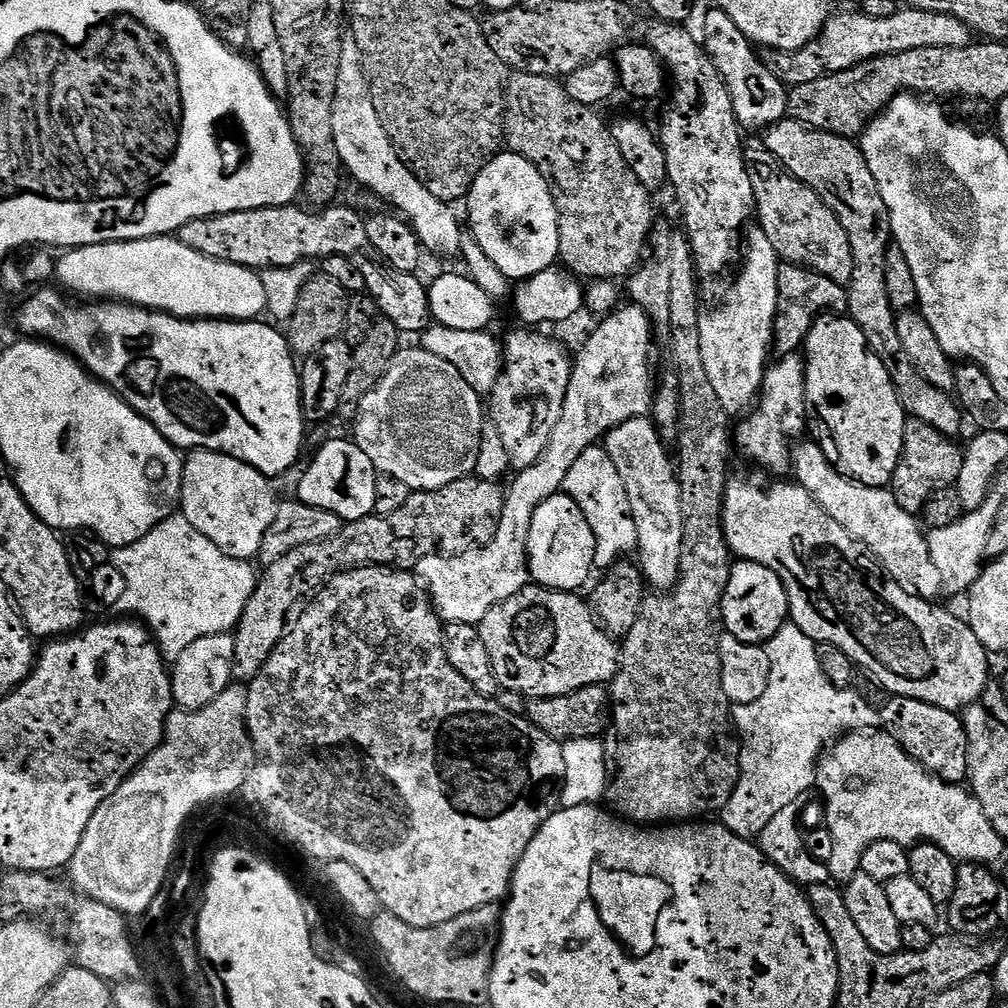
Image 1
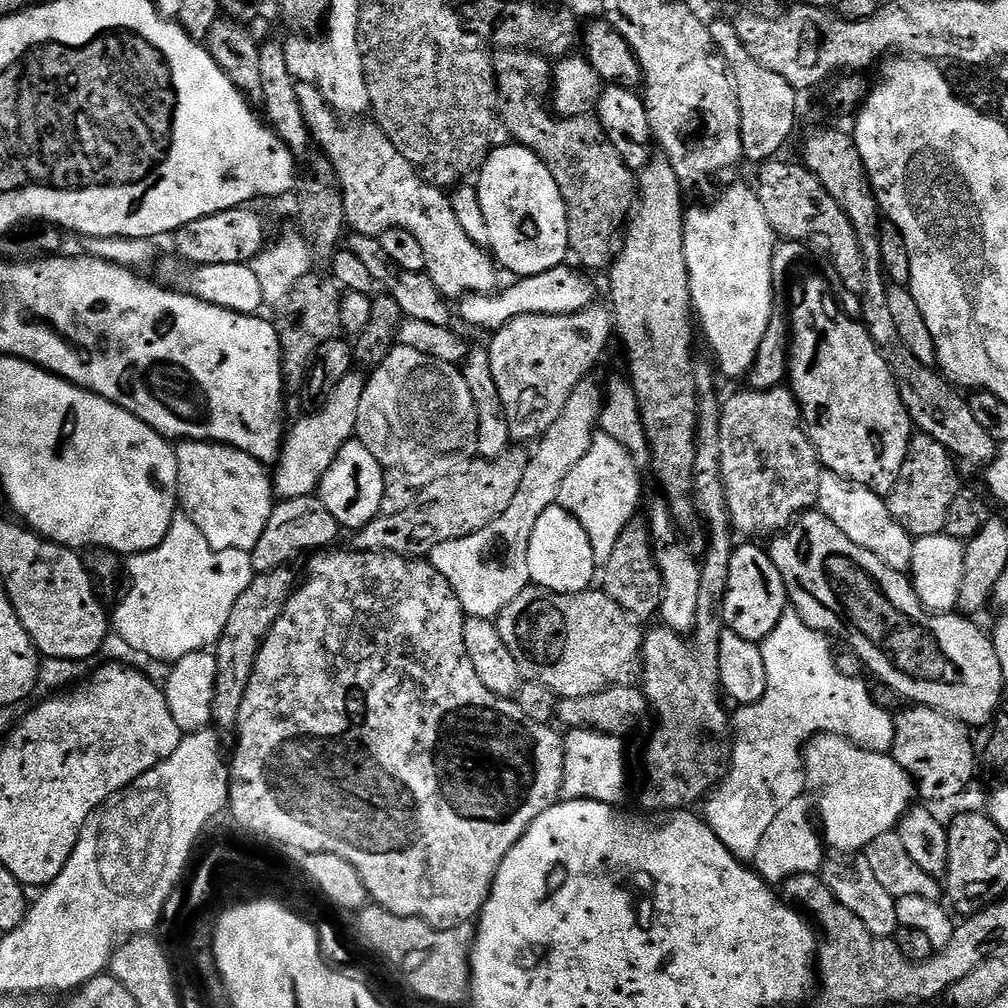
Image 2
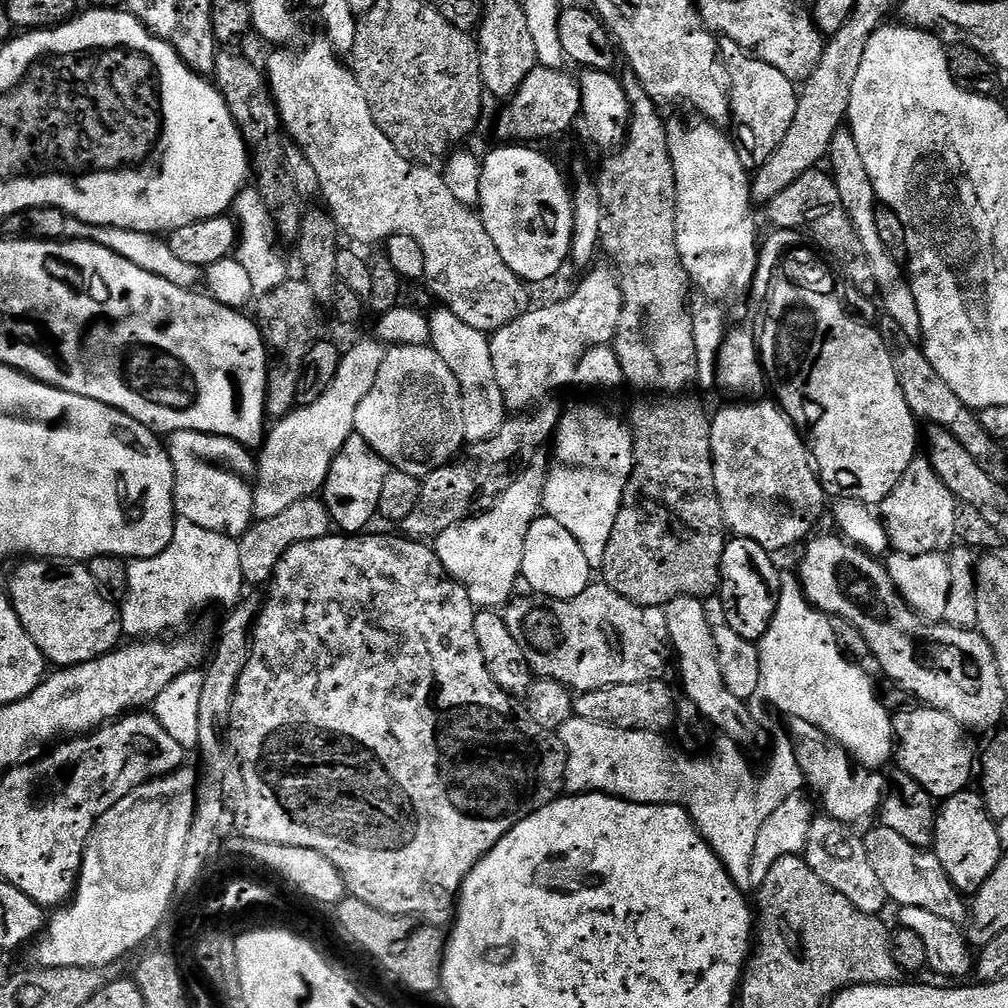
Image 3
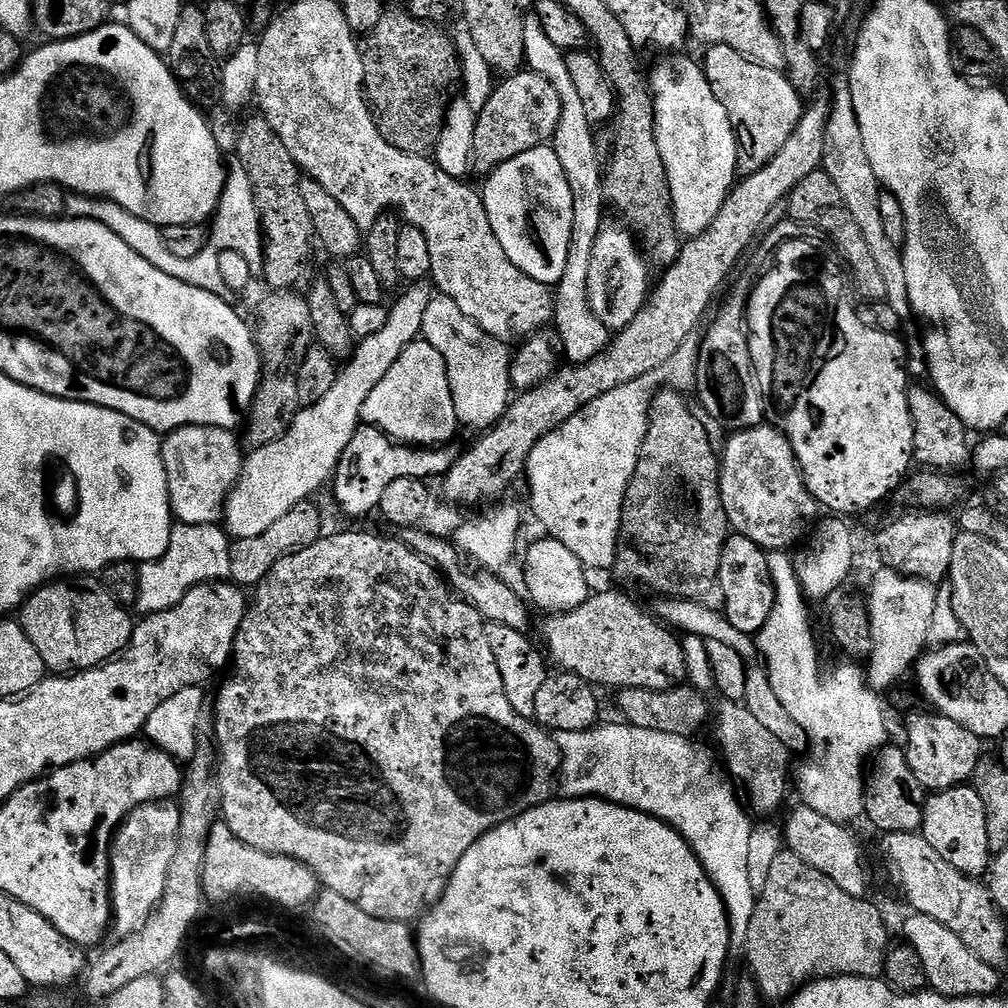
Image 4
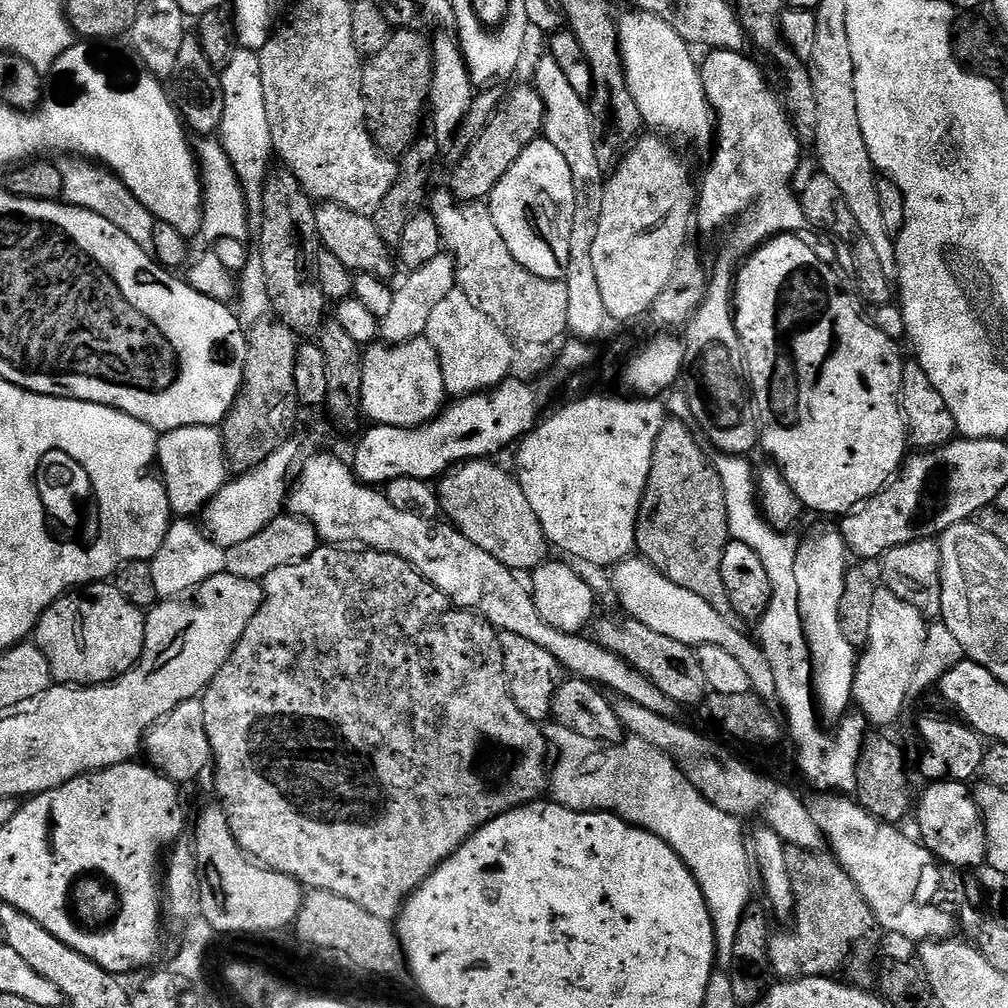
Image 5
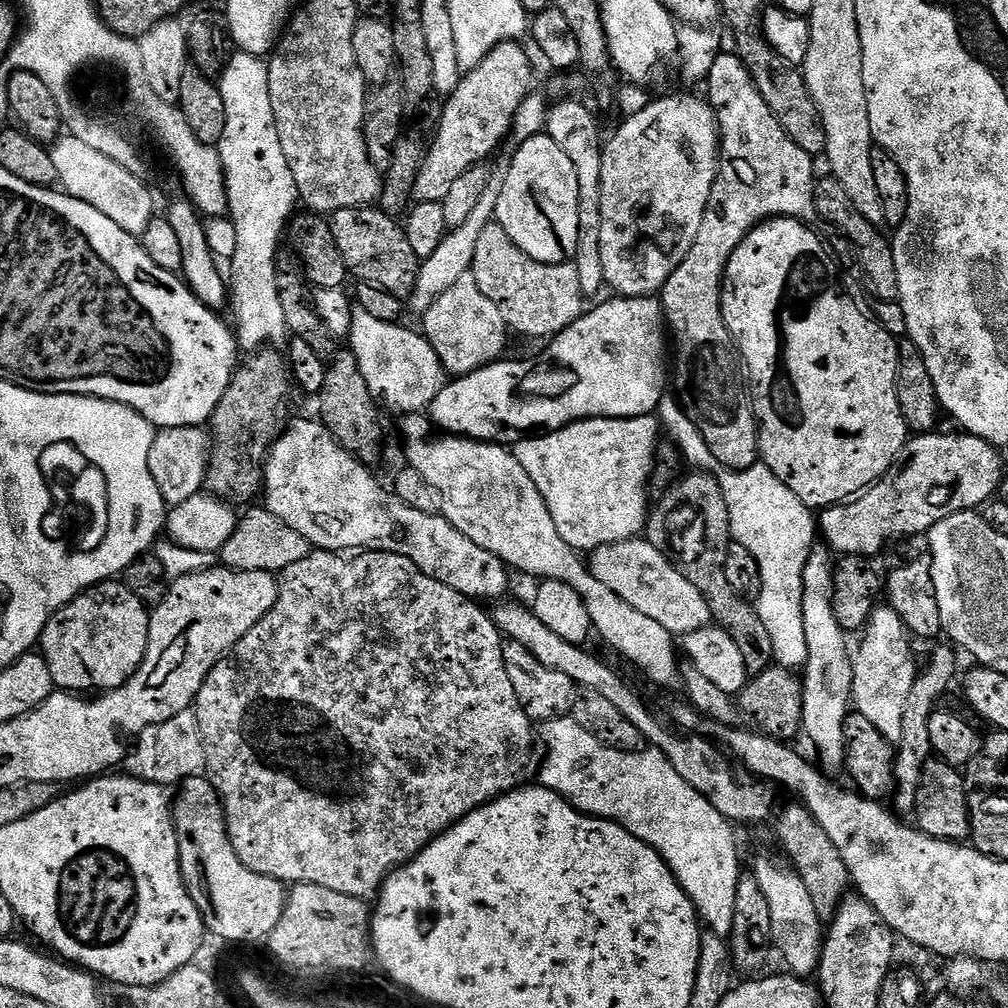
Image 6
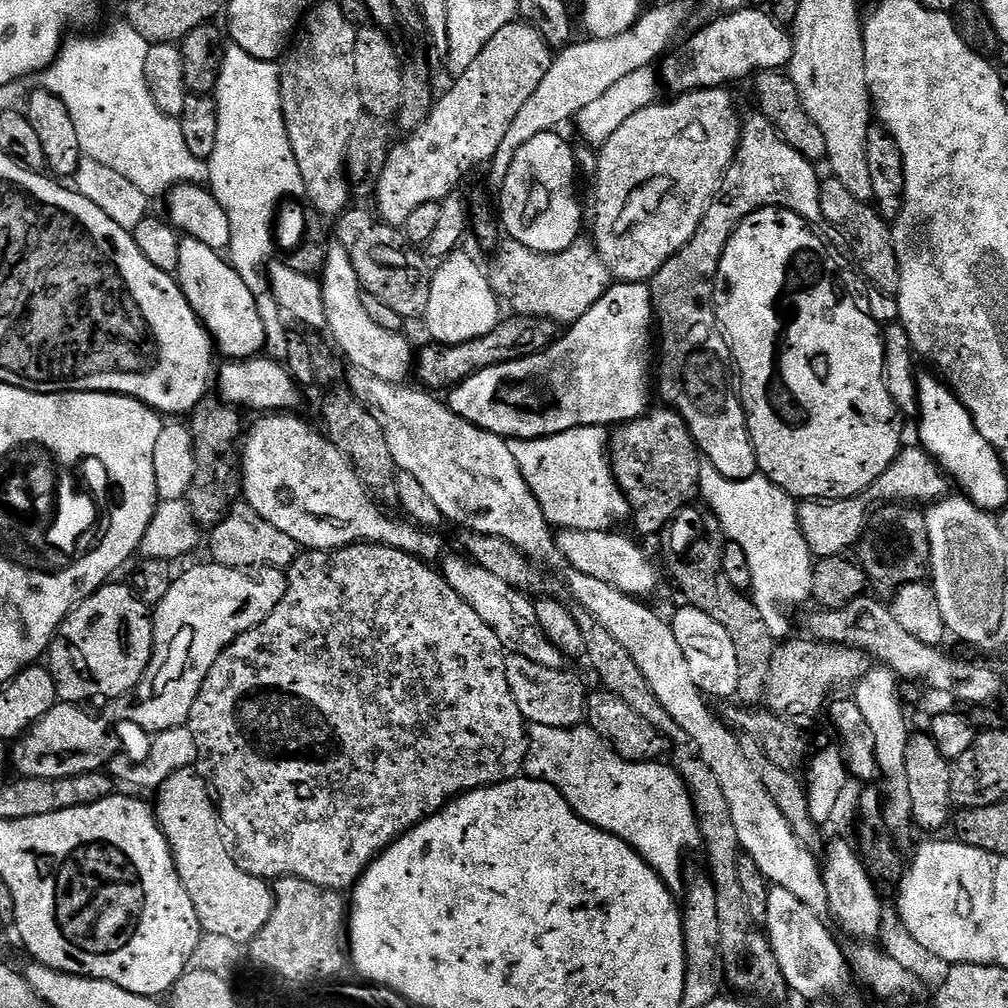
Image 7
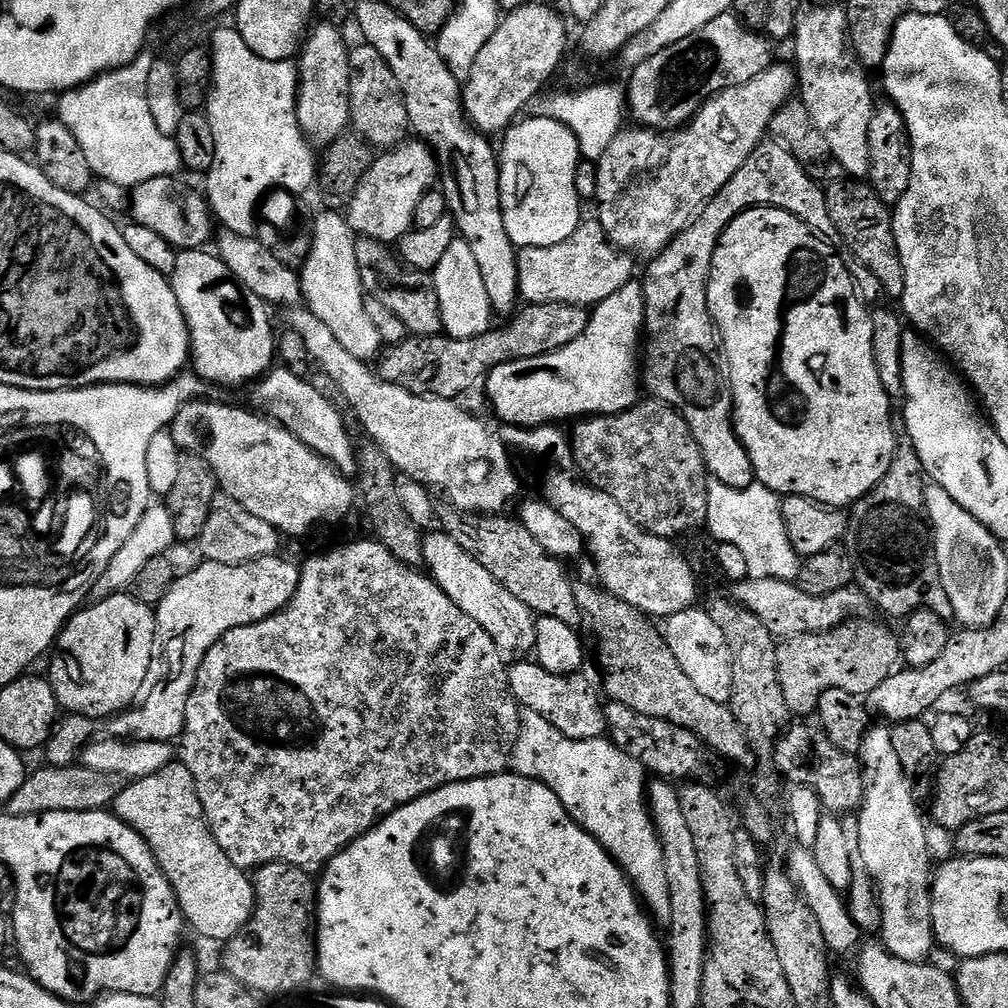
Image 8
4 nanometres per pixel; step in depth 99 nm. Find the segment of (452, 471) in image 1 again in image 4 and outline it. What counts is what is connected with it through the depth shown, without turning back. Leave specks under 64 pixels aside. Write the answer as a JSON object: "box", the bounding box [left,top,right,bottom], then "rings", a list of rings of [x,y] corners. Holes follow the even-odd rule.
{"box":[362,339,458,446],"rings":[[[417,339],[386,370],[386,378],[370,390],[362,406],[365,425],[380,429],[386,436],[409,446],[448,446],[453,442],[458,429],[454,394],[450,390],[450,378],[446,374],[446,362],[434,346],[424,339]]]}

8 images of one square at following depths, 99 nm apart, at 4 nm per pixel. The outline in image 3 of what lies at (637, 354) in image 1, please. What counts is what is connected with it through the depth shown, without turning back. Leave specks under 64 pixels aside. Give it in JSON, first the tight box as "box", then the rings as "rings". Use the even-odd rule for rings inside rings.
{"box":[435,454,549,610],"rings":[[[537,454],[527,470],[512,483],[510,490],[502,493],[491,508],[473,516],[471,520],[464,520],[460,524],[450,526],[450,530],[435,537],[436,556],[448,574],[463,584],[466,594],[470,594],[470,602],[475,604],[477,609],[500,610],[513,599],[512,591],[516,588],[516,580],[518,584],[521,579],[522,550],[526,546],[526,534],[542,512],[544,483],[548,477],[549,464],[549,457],[547,460],[544,454]]]}

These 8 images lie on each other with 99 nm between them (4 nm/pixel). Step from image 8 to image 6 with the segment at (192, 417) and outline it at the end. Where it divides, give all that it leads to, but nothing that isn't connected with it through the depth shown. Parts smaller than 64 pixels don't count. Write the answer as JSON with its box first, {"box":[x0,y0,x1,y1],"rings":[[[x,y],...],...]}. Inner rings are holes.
{"box":[262,419,510,602],"rings":[[[295,419],[277,436],[276,441],[272,444],[272,448],[268,451],[268,460],[264,463],[262,504],[263,507],[267,508],[270,514],[274,514],[274,518],[286,522],[286,526],[290,526],[290,530],[298,530],[298,534],[302,534],[302,538],[306,538],[313,549],[339,552],[341,554],[347,553],[349,550],[367,550],[370,552],[398,554],[399,556],[410,558],[410,562],[414,562],[414,566],[418,566],[418,570],[422,570],[422,574],[426,574],[430,578],[442,582],[442,586],[450,586],[450,590],[458,590],[458,594],[462,594],[470,600],[477,602],[494,600],[493,602],[500,602],[505,599],[503,596],[508,592],[508,575],[510,575],[510,572],[498,557],[494,554],[490,554],[490,550],[482,550],[482,546],[474,546],[474,542],[470,542],[470,538],[466,538],[466,534],[462,534],[462,530],[455,528],[442,514],[414,510],[409,504],[402,502],[395,491],[388,489],[387,492],[387,490],[368,473],[371,472],[369,465],[361,464],[356,457],[351,456],[346,450],[342,450],[342,446],[338,446],[338,442],[334,442],[334,438],[324,429],[324,425],[320,423],[319,419],[294,420]]]}

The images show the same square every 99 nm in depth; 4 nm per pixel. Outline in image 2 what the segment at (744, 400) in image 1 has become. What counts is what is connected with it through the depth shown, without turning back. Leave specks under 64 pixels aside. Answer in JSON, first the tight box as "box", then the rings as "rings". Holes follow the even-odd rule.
{"box":[684,184,778,377],"rings":[[[732,184],[713,204],[701,208],[689,207],[684,213],[684,249],[686,250],[686,270],[690,278],[692,310],[698,321],[698,328],[704,331],[704,340],[716,359],[715,367],[720,367],[719,375],[747,377],[762,340],[766,338],[774,309],[774,289],[772,285],[771,260],[778,237],[772,231],[770,221],[762,210],[755,187]]]}

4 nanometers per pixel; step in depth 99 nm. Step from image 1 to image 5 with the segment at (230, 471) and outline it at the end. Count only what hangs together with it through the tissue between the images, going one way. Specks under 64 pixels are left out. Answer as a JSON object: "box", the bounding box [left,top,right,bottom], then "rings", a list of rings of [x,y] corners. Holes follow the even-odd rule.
{"box":[156,426,230,518],"rings":[[[186,426],[163,433],[156,441],[156,464],[159,479],[163,480],[168,495],[168,507],[180,518],[195,517],[195,512],[196,515],[203,513],[206,505],[230,479],[224,437],[216,426]]]}

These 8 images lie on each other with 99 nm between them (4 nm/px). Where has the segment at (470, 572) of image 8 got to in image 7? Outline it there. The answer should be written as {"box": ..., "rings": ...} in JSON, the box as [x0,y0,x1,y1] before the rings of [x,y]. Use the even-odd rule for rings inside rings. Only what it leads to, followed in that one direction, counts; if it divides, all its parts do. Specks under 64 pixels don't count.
{"box":[440,555,566,669],"rings":[[[447,555],[440,564],[440,573],[452,590],[476,614],[486,626],[498,635],[504,648],[524,658],[529,658],[536,665],[548,666],[551,669],[564,668],[566,658],[547,640],[535,614],[535,603],[523,592],[506,585],[502,578],[495,577],[484,567],[479,567],[467,557]]]}

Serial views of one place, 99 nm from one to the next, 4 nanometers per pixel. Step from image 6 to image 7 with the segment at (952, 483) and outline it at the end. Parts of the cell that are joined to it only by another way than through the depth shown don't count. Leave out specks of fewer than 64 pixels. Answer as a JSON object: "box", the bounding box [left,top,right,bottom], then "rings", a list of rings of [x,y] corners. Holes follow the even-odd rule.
{"box":[797,447,950,558],"rings":[[[901,447],[900,453],[896,455],[896,461],[868,487],[866,495],[851,496],[845,500],[805,500],[797,507],[802,538],[806,538],[806,546],[813,554],[820,558],[843,556],[850,550],[847,548],[855,549],[859,545],[860,535],[864,533],[870,515],[868,498],[884,499],[880,501],[891,502],[896,506],[931,506],[949,495],[950,480],[944,469],[930,453],[924,451],[923,447],[915,447]]]}

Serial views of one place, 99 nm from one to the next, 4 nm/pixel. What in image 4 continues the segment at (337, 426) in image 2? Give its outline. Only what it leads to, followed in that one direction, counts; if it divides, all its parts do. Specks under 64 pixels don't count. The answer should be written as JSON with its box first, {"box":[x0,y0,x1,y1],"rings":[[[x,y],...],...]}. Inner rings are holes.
{"box":[222,282,434,541],"rings":[[[416,282],[405,287],[400,294],[396,305],[388,308],[386,326],[382,326],[378,334],[365,336],[357,343],[351,360],[339,369],[330,394],[318,398],[318,402],[308,408],[301,408],[296,413],[296,421],[288,427],[286,434],[282,434],[282,438],[251,449],[245,455],[240,482],[228,496],[222,521],[233,541],[258,538],[258,534],[274,526],[278,518],[290,514],[294,506],[305,503],[327,480],[329,483],[333,479],[346,446],[361,427],[362,406],[370,390],[386,378],[386,370],[390,370],[390,366],[394,366],[394,362],[398,362],[398,358],[421,335],[422,314],[426,314],[426,306],[430,306],[434,288],[431,283]]]}

